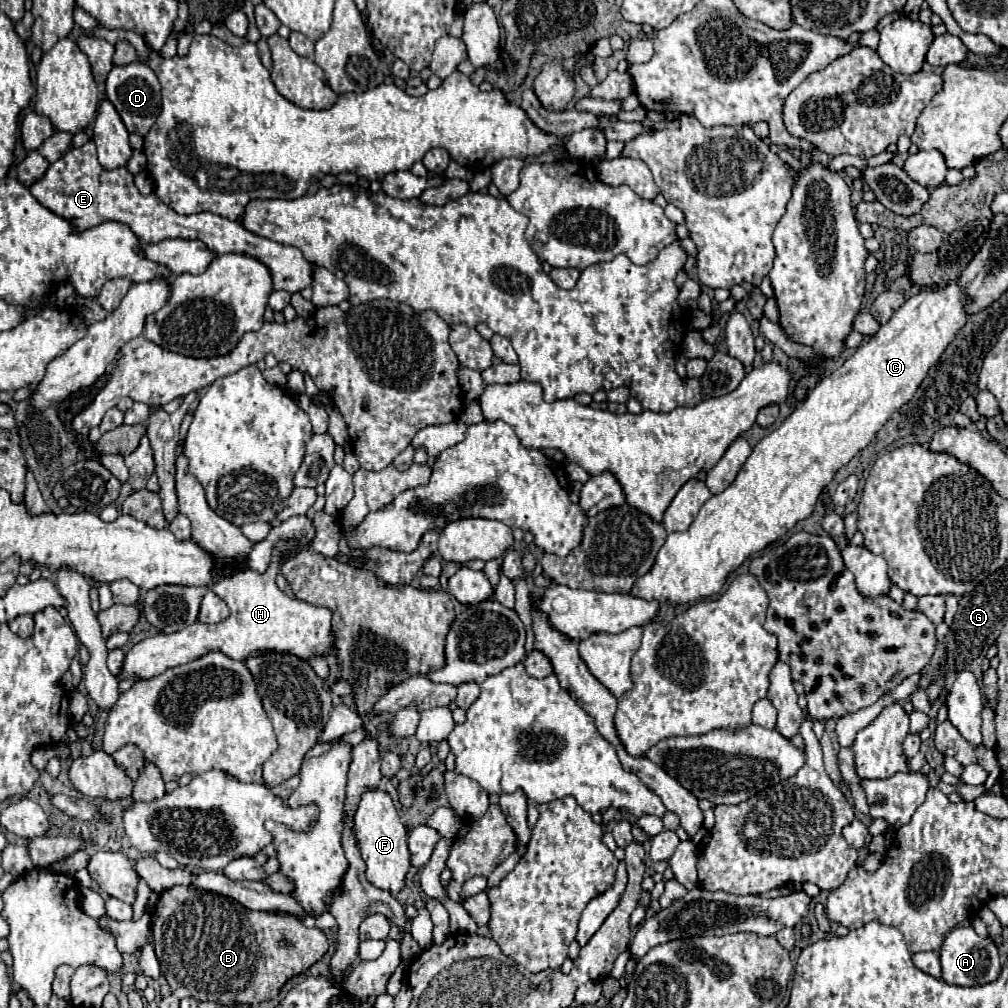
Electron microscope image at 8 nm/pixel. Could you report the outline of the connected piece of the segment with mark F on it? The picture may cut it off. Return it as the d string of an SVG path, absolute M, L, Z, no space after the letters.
M370 790L362 796L360 806L354 816L354 832L362 860L366 862L366 880L390 894L398 894L404 888L406 874L410 870L410 852L406 844L406 828L400 822L398 810L394 808L390 796L382 790Z

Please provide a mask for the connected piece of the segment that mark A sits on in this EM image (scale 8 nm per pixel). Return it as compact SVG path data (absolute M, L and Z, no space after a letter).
M956 926L946 936L940 948L940 964L942 964L942 978L948 984L956 986L980 986L994 982L1002 970L996 944L990 938L980 938L972 926Z

